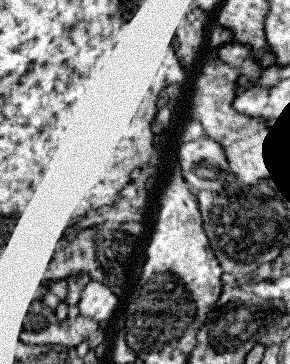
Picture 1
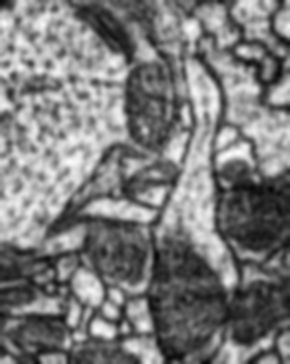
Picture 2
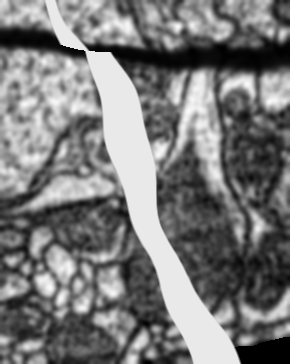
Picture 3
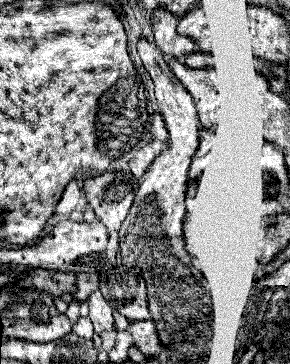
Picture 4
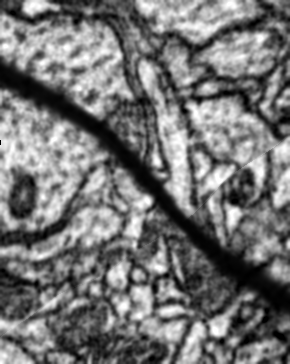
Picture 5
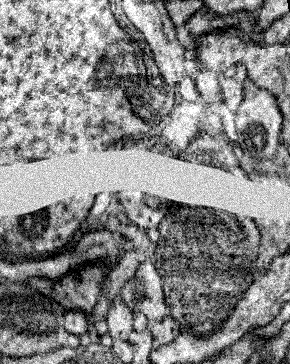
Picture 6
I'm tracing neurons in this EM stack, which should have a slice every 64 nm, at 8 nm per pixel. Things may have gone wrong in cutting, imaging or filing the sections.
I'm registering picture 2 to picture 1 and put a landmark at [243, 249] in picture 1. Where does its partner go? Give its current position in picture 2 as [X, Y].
[253, 239]

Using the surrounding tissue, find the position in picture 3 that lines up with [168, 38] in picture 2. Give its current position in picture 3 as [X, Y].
[152, 35]

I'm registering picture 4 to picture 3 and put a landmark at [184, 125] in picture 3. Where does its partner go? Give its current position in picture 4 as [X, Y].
[143, 194]

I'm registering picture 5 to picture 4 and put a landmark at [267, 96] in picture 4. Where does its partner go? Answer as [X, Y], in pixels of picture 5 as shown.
[231, 117]

